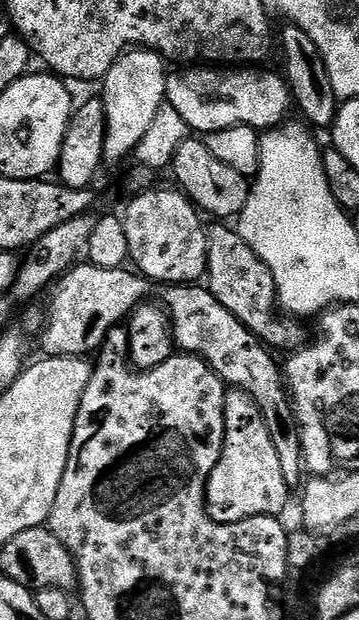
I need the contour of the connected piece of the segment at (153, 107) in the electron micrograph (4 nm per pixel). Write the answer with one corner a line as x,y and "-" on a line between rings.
131,48
122,54
101,82
100,99
106,112
104,158
107,162
122,161
135,152
137,144
147,134
157,111
166,103
167,62
153,49

